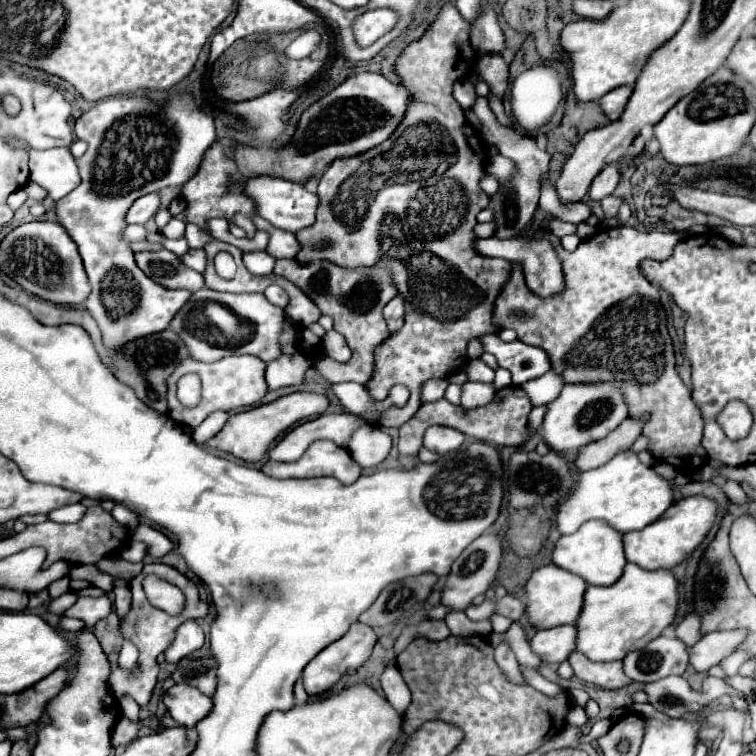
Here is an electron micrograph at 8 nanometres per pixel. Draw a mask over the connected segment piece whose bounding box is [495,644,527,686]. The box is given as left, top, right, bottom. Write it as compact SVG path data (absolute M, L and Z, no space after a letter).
M499 644L499 646L495 648L495 662L497 662L497 666L501 668L501 672L509 678L509 682L527 686L525 680L523 680L521 670L519 670L519 662L515 660L515 656L513 656L513 652L509 650L507 644L503 644L503 646Z

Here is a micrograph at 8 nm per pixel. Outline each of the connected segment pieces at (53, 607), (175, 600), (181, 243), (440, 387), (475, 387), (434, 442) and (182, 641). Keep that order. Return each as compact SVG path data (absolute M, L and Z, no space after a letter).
M67 592L62 596L52 599L49 604L49 611L57 616L63 616L63 613L77 600L74 593Z
M145 578L143 580L145 594L149 602L161 610L167 610L169 614L177 614L183 608L183 592L177 590L177 586L161 580L161 578Z
M165 238L165 240L163 240L163 248L175 252L177 256L183 256L183 254L189 250L189 244L187 244L185 238L179 238L179 240L169 240L169 238Z
M445 378L425 382L425 384L423 384L423 390L421 390L421 402L433 402L433 400L443 398L447 384L449 384L449 382L447 382Z
M465 382L463 384L463 396L461 396L461 406L465 410L473 410L479 406L485 406L491 402L495 396L495 386L493 384L481 384L481 382Z
M431 426L425 432L423 446L437 454L449 454L449 452L459 450L463 442L465 442L465 436L459 430L453 430L447 426Z
M195 620L183 622L177 628L177 634L175 634L169 650L165 650L165 658L167 658L167 662L179 662L181 658L199 650L203 646L203 642L205 642L205 634L203 634L201 626Z

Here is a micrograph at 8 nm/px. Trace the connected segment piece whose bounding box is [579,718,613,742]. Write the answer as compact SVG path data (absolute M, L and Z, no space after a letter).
M609 718L596 721L588 735L583 736L583 734L579 734L579 742L587 742L587 740L596 741L609 731L611 723L613 725L613 722Z

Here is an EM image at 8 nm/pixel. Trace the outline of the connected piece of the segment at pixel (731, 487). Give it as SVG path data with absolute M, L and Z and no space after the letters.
M720 475L715 476L712 482L725 492L731 502L735 502L736 504L745 504L745 502L747 502L748 496L744 493L739 483L728 480Z

